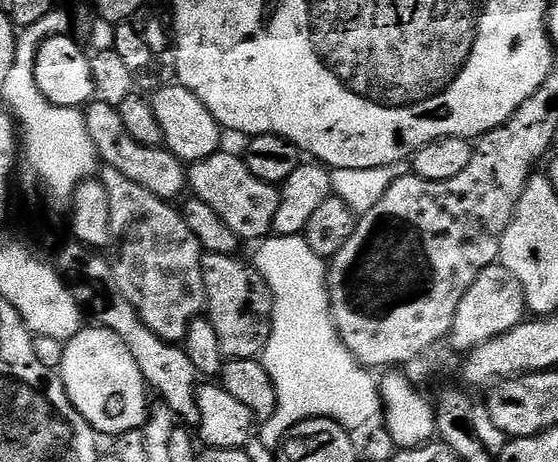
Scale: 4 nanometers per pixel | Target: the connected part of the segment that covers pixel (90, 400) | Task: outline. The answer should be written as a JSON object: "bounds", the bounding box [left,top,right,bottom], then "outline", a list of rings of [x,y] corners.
{"bounds":[58,324,150,436],"outline":[[[95,324],[89,325],[89,327],[89,330],[88,327],[79,330],[65,345],[62,364],[58,371],[61,380],[64,381],[64,390],[74,404],[74,408],[90,423],[97,435],[115,436],[131,430],[139,430],[147,422],[150,409],[150,401],[148,402],[150,391],[142,372],[134,361],[134,356],[130,356],[130,348],[126,348],[126,344],[122,344],[122,340],[117,334]]]}

